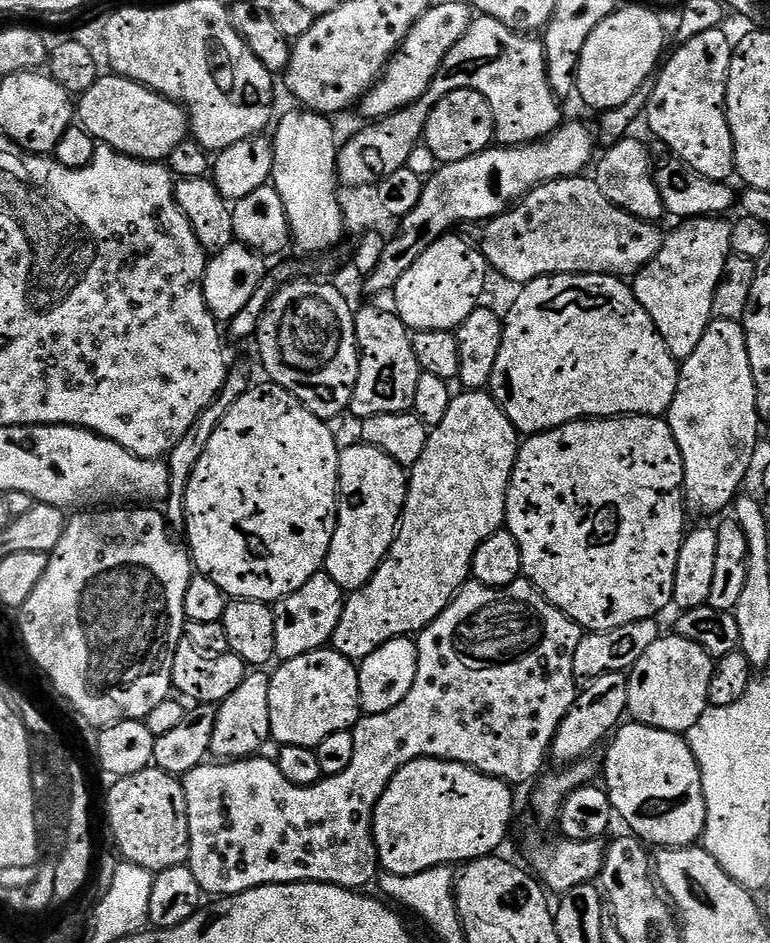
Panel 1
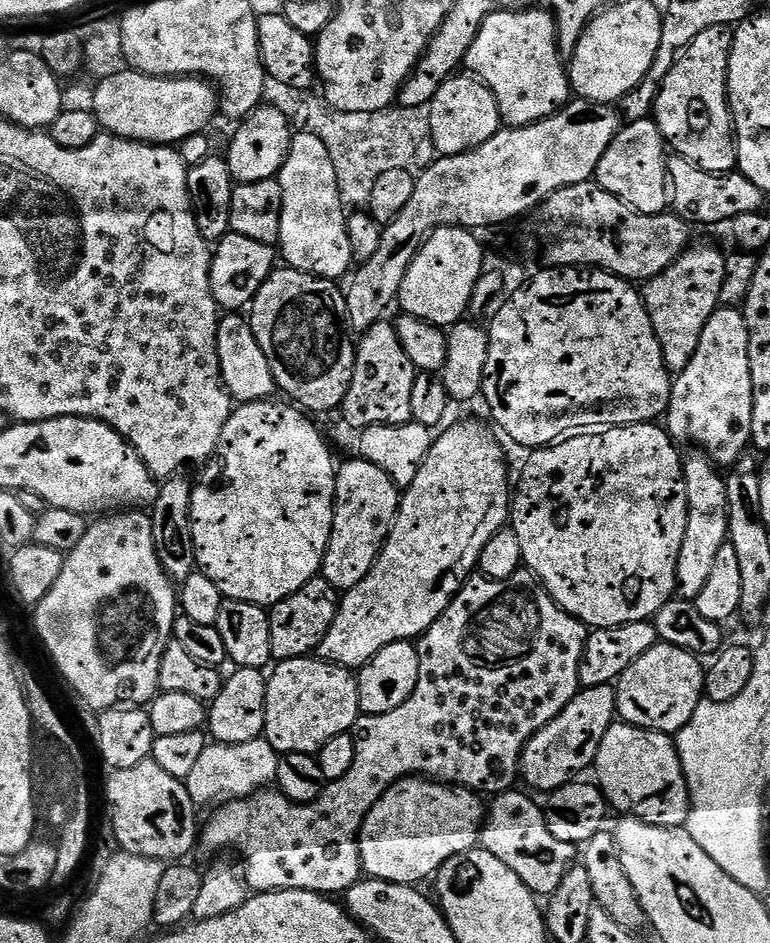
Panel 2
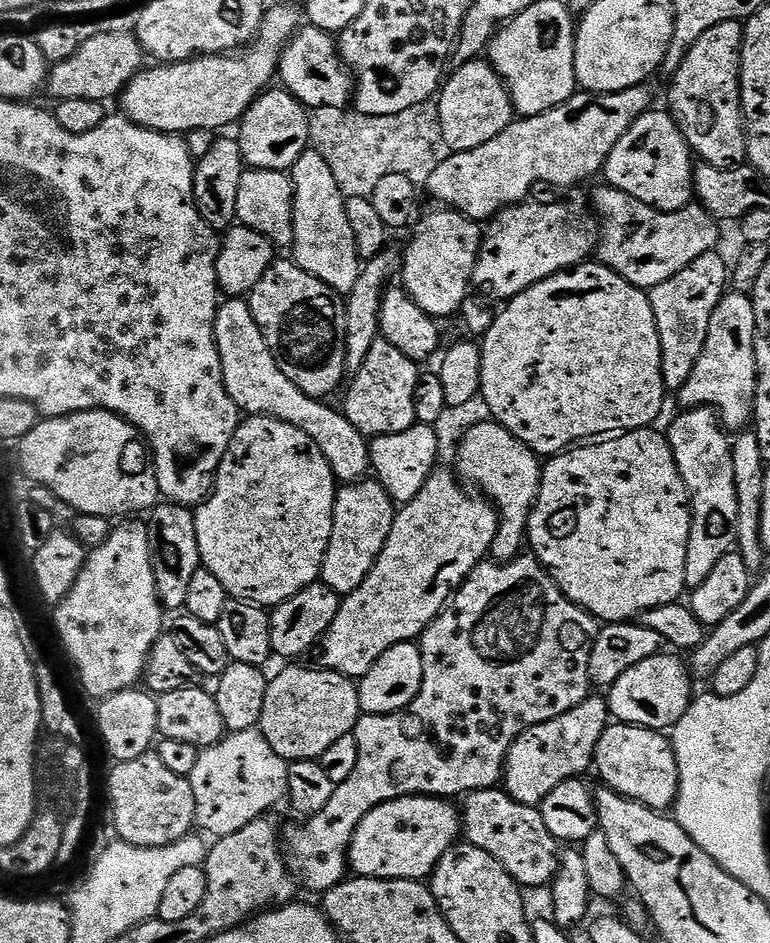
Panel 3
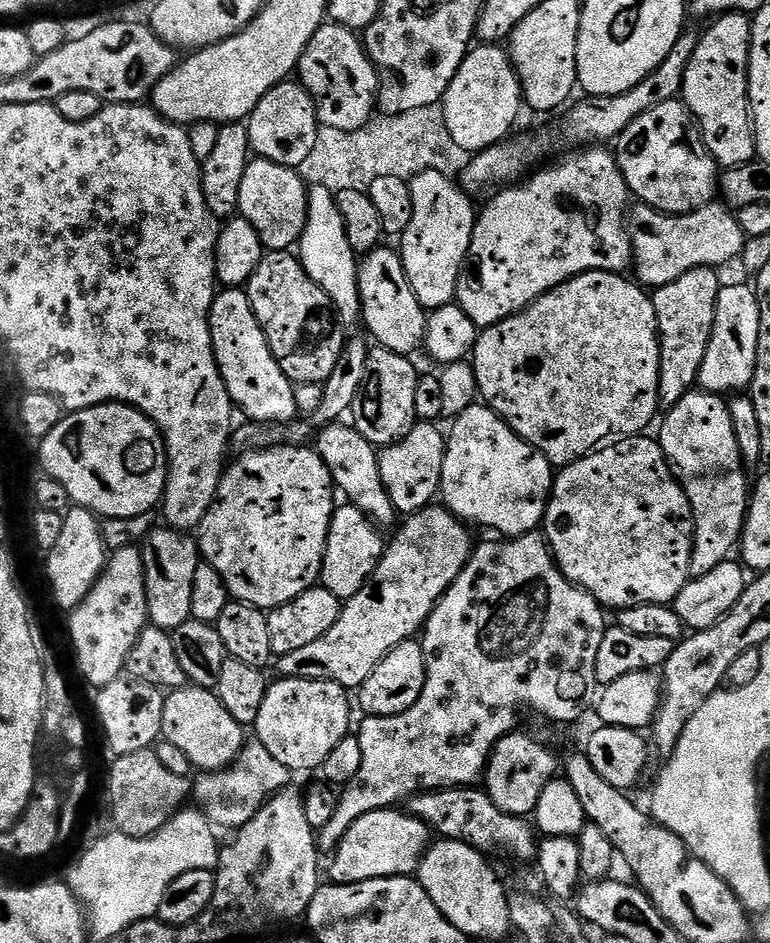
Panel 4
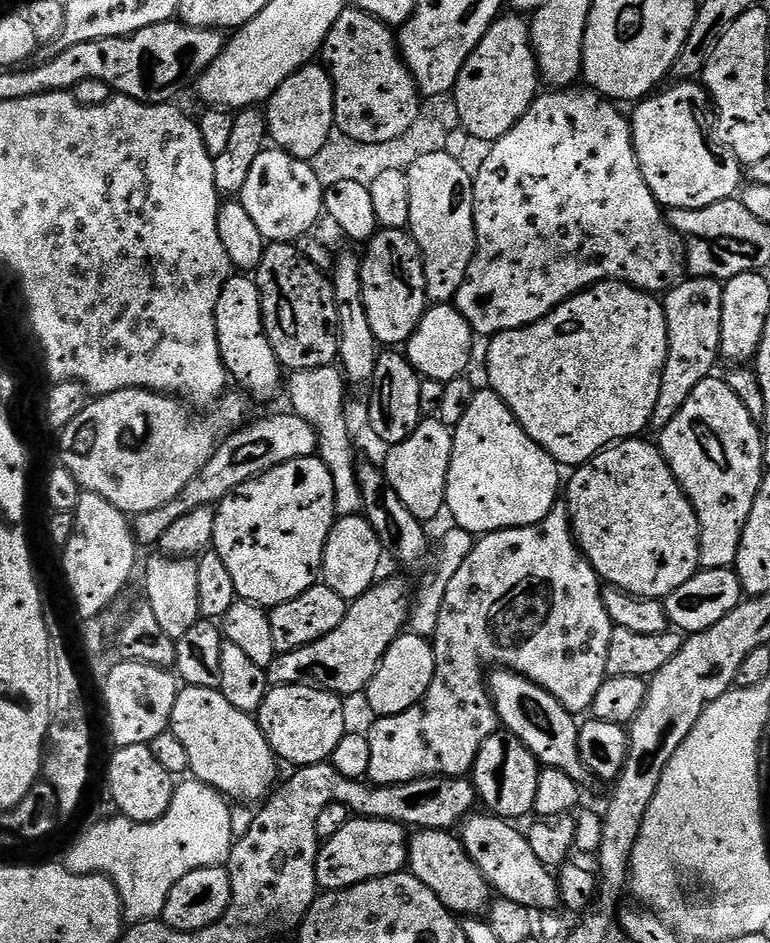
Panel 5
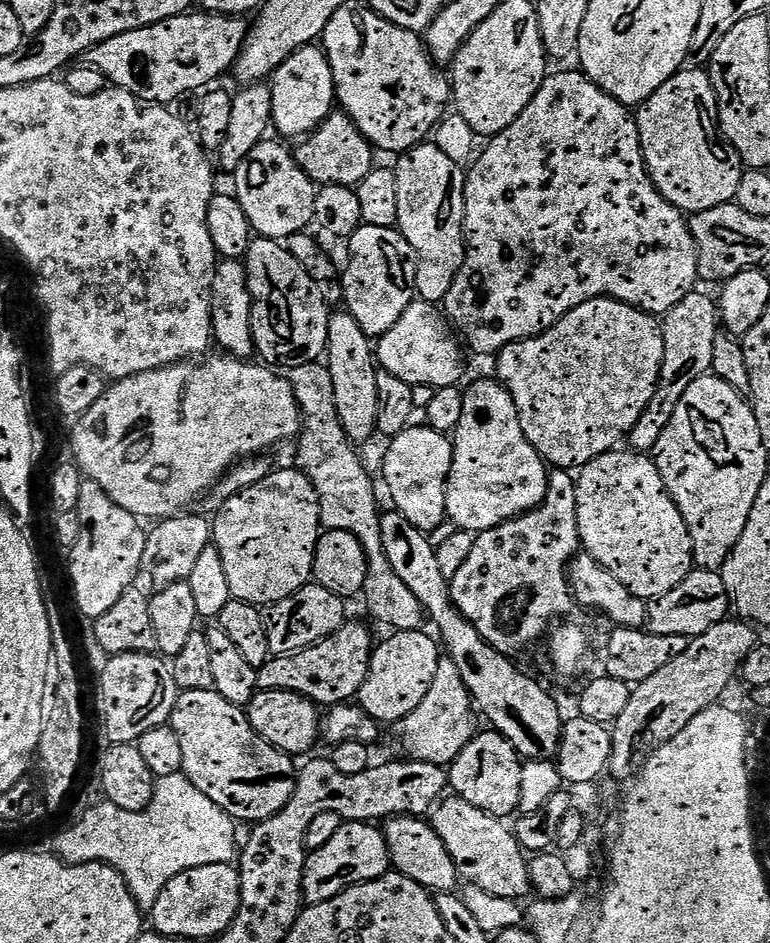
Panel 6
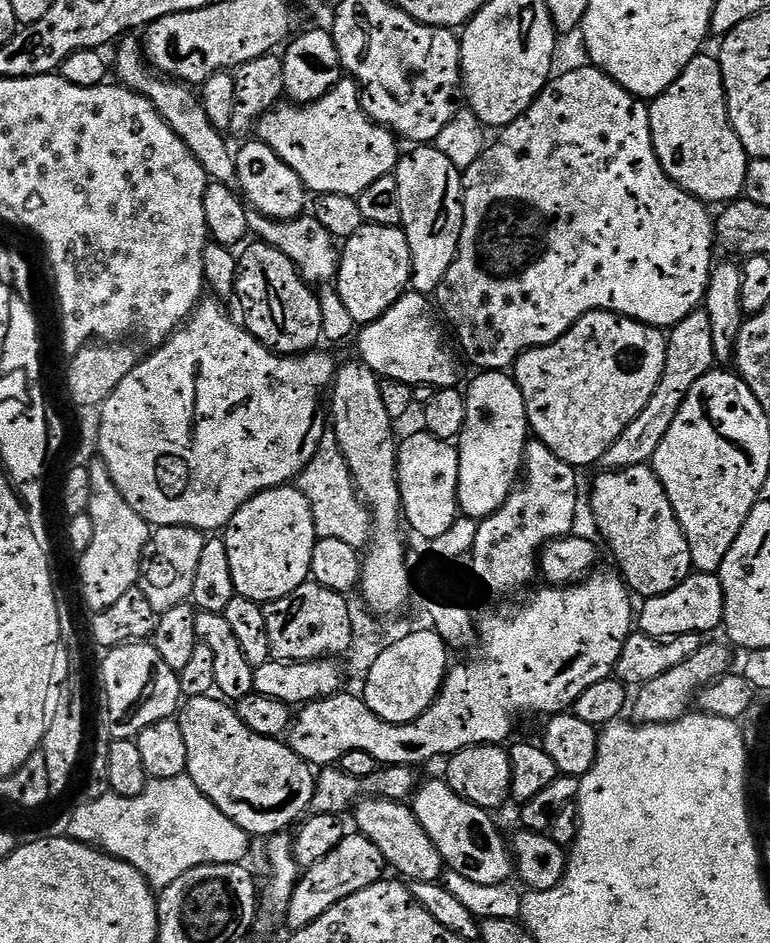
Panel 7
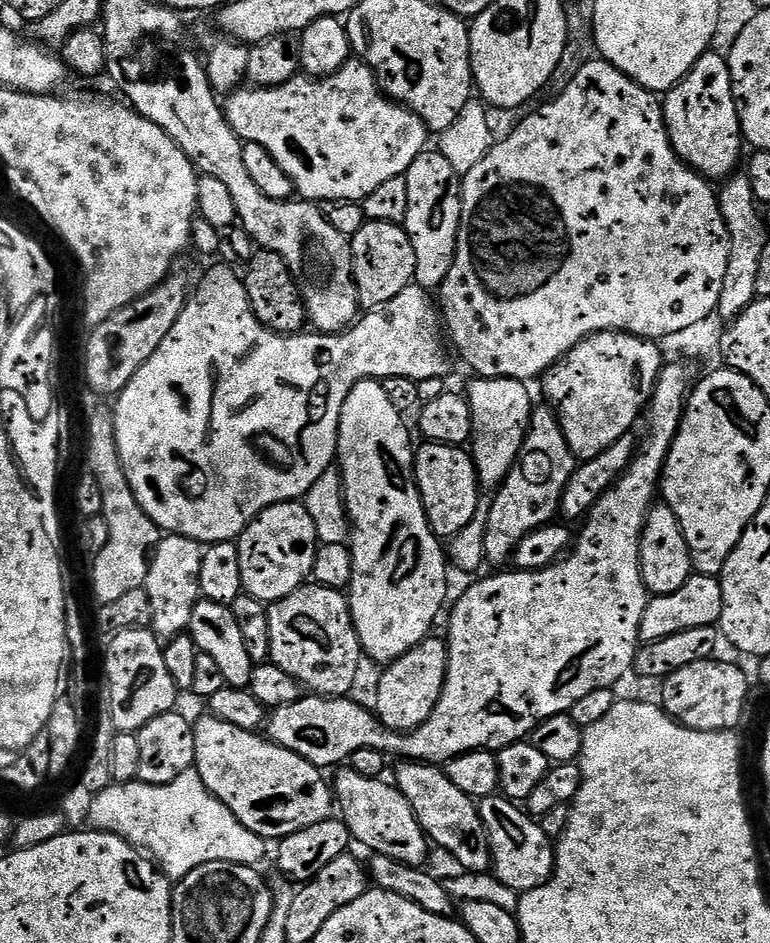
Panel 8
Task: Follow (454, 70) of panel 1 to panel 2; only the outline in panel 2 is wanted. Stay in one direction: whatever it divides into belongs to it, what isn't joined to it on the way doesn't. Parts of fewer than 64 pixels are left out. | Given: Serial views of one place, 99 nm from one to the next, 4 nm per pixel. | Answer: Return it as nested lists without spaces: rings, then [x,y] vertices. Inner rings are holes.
[[[539,6],[527,10],[493,10],[482,22],[462,64],[494,94],[500,119],[507,127],[530,126],[534,122],[545,120],[547,116],[555,116],[565,104],[569,103],[570,81],[565,61],[564,64],[560,61],[560,52],[556,49],[556,36],[558,29],[555,16],[551,11],[543,12]]]

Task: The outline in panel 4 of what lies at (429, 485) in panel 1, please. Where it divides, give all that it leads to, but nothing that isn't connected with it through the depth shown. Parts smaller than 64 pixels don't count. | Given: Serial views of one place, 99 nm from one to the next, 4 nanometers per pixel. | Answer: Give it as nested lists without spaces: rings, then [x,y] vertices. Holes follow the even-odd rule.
[[[429,506],[420,512],[411,513],[405,519],[408,521],[399,525],[400,533],[393,540],[387,541],[384,556],[368,583],[362,586],[362,590],[358,590],[358,594],[343,601],[338,622],[334,622],[334,626],[330,626],[330,630],[326,630],[318,642],[310,642],[310,646],[302,646],[302,650],[294,650],[279,657],[281,677],[289,680],[333,680],[346,689],[359,689],[387,652],[413,639],[423,629],[439,604],[440,597],[468,565],[468,559],[474,551],[474,539],[468,533],[469,525],[455,512],[448,511],[447,507],[436,507]]]

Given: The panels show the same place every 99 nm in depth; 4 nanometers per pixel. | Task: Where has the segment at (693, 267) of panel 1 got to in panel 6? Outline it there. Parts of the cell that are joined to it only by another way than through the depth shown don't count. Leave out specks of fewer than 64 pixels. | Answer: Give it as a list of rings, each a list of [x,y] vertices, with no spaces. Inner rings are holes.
[[[693,290],[678,302],[663,317],[664,361],[658,378],[658,386],[654,390],[654,398],[650,398],[650,406],[638,418],[626,437],[626,444],[633,452],[648,454],[655,449],[658,438],[662,438],[662,430],[666,430],[670,418],[674,418],[674,410],[678,410],[678,402],[682,402],[682,394],[698,378],[709,375],[714,358],[714,338],[718,331],[718,304],[704,292]]]

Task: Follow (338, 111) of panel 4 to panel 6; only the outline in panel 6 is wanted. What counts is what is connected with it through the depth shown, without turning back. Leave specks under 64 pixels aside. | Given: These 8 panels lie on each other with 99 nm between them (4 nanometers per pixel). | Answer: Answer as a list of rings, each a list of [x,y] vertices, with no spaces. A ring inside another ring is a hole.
[[[345,2],[330,18],[322,37],[324,53],[328,55],[334,74],[334,86],[339,107],[356,123],[357,130],[367,138],[373,149],[384,152],[409,152],[425,143],[435,133],[436,125],[444,119],[452,100],[452,85],[444,76],[421,33],[411,32],[382,18],[367,3]]]

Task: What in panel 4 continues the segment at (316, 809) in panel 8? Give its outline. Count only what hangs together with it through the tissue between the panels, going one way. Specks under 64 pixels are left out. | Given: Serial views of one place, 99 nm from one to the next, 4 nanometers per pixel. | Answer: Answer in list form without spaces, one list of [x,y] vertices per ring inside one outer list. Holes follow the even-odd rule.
[[[185,686],[169,691],[164,698],[162,710],[162,736],[167,743],[178,746],[186,758],[190,758],[193,769],[217,772],[232,765],[246,743],[245,725],[240,724],[222,706],[215,691],[195,686]]]

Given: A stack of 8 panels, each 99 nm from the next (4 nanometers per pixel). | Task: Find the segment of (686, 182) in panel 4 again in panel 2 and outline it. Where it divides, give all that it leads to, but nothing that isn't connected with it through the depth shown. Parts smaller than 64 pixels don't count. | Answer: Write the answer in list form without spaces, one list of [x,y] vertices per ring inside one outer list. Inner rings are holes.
[[[655,119],[633,120],[625,123],[610,142],[606,154],[596,167],[595,183],[600,188],[628,204],[634,212],[644,216],[658,216],[667,213],[670,208],[670,184],[668,188],[668,156],[669,149],[664,143],[664,135],[658,130]]]

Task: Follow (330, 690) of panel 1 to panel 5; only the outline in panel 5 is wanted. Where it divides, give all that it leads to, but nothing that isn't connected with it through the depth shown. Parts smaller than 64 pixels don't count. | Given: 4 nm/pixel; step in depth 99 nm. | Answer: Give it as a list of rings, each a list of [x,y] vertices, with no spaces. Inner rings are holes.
[[[310,686],[269,687],[258,713],[258,723],[266,742],[281,761],[296,768],[311,764],[323,764],[334,754],[334,746],[342,742],[346,731],[344,725],[345,701],[333,692]]]

